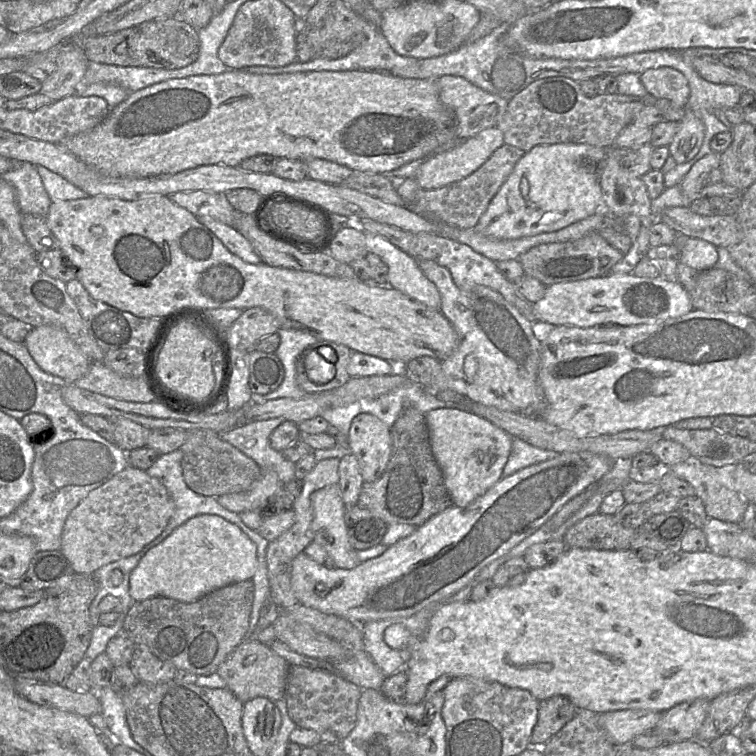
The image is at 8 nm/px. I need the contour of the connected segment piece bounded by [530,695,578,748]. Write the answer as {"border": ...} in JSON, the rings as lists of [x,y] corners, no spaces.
{"border":[[[555,695],[539,702],[537,722],[530,745],[541,748],[577,713],[578,708],[566,696]]]}

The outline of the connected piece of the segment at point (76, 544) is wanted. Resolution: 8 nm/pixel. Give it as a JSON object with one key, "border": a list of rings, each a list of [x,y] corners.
{"border":[[[128,465],[103,485],[90,491],[70,512],[63,527],[60,552],[70,562],[75,573],[91,575],[106,564],[139,553],[163,532],[174,510],[171,496],[157,478]]]}

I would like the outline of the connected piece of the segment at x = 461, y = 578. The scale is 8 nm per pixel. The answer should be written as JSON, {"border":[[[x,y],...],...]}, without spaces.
{"border":[[[563,452],[557,457],[502,477],[466,507],[452,505],[431,517],[414,533],[400,539],[382,555],[360,562],[353,569],[326,568],[299,553],[292,562],[291,588],[303,606],[362,625],[388,618],[407,618],[432,603],[441,602],[467,585],[492,561],[505,556],[545,524],[561,507],[594,485],[612,468],[613,459],[590,452]]]}

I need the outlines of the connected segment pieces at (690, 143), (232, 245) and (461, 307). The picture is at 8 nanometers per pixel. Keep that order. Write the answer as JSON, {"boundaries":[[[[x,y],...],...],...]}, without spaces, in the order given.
{"boundaries":[[[[687,109],[679,122],[679,127],[672,142],[668,145],[670,156],[677,164],[693,159],[700,151],[705,136],[703,123]]],[[[210,216],[196,217],[200,223],[206,226],[221,240],[231,253],[250,264],[259,264],[262,262],[250,242],[237,230]]],[[[418,260],[418,265],[423,274],[437,287],[441,296],[440,311],[450,321],[459,337],[457,348],[441,361],[439,374],[430,385],[423,387],[424,390],[432,396],[443,390],[453,390],[476,403],[528,417],[541,417],[546,407],[546,396],[538,376],[541,341],[536,338],[534,324],[493,289],[476,286],[470,291],[462,291],[447,268],[431,260]]]]}

